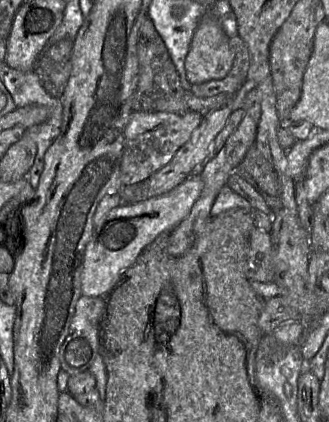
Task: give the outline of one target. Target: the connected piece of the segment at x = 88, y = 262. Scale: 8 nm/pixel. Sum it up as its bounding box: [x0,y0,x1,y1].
[81,172,204,297]

